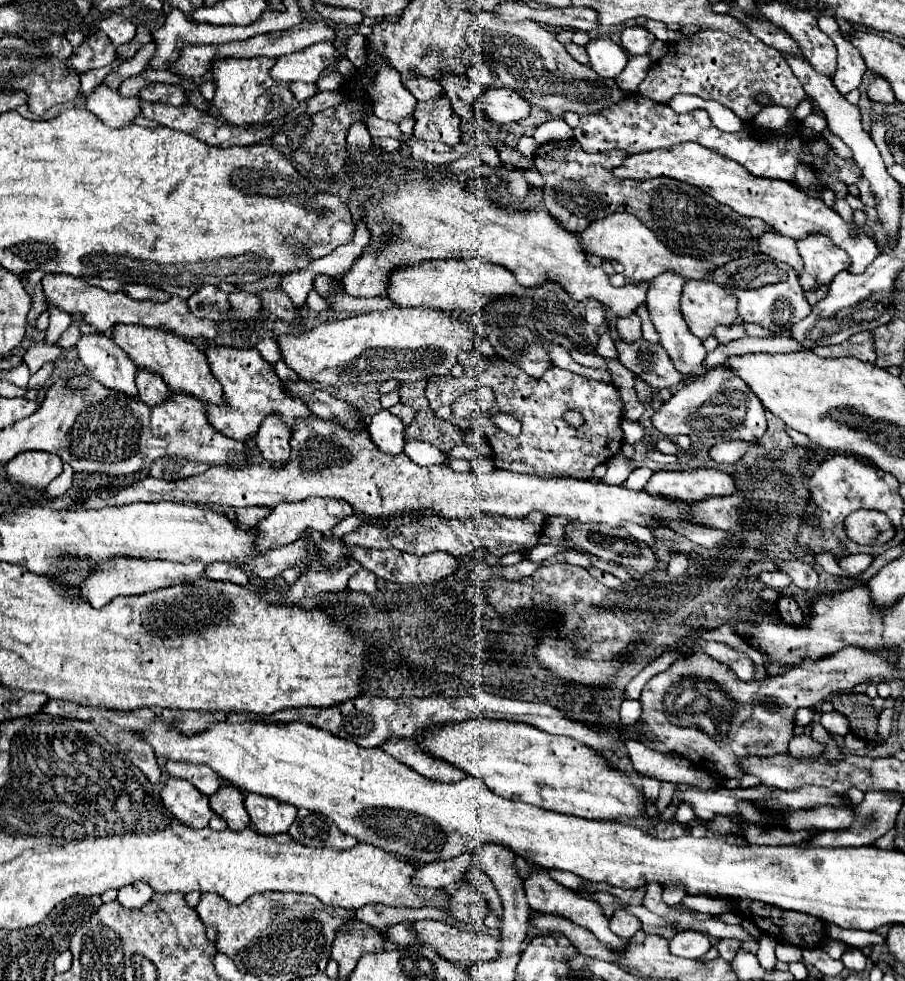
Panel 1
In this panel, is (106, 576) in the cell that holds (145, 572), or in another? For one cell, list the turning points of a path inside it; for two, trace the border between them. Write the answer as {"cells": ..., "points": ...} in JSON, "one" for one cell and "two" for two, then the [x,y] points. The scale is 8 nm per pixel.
{"cells":"one","points":[[129,574]]}

